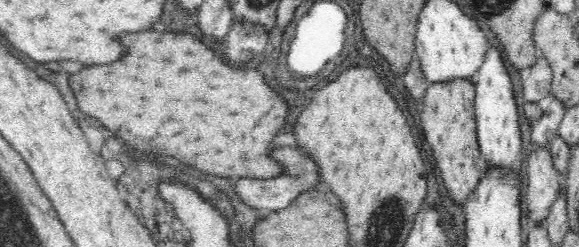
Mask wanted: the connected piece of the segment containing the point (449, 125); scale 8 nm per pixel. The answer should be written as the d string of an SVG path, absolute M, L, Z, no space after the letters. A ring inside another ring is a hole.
M468 79L429 84L420 107L420 127L436 159L439 183L446 187L448 199L452 199L456 205L463 204L483 178L480 148L476 143L474 101L474 86Z

